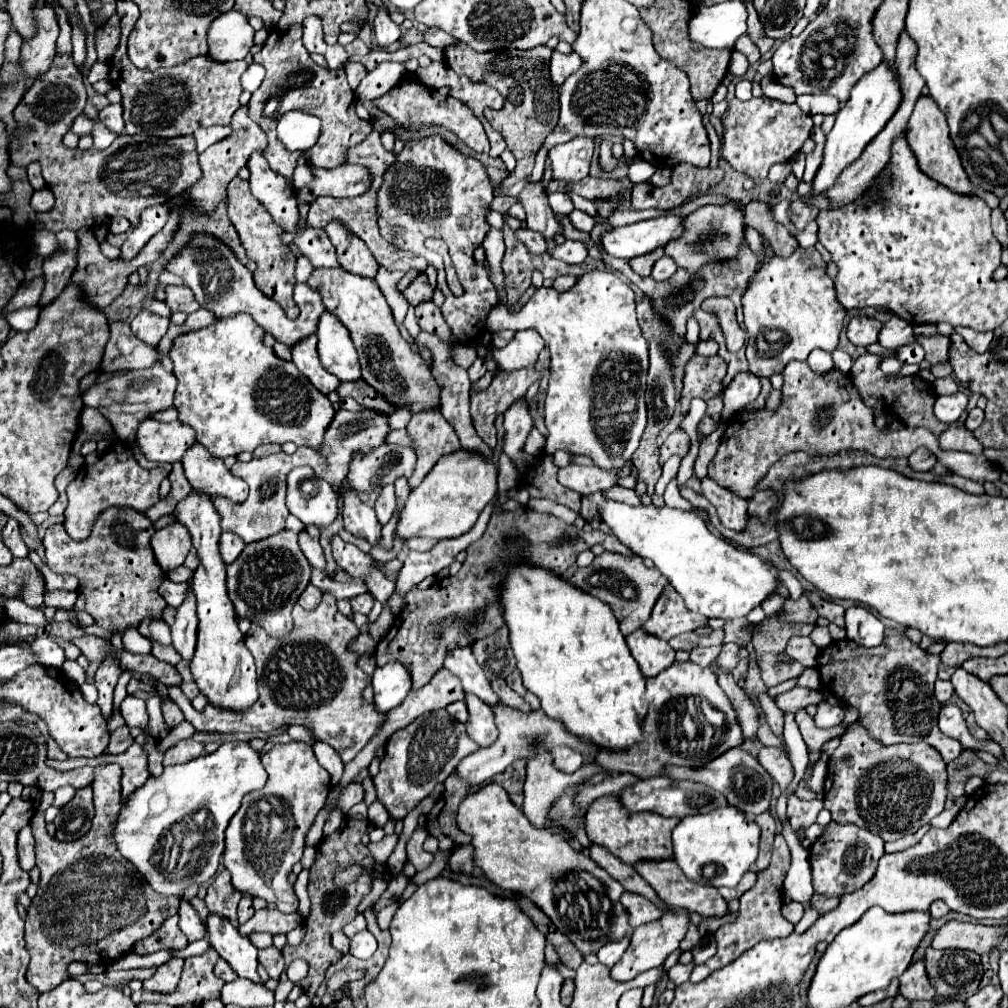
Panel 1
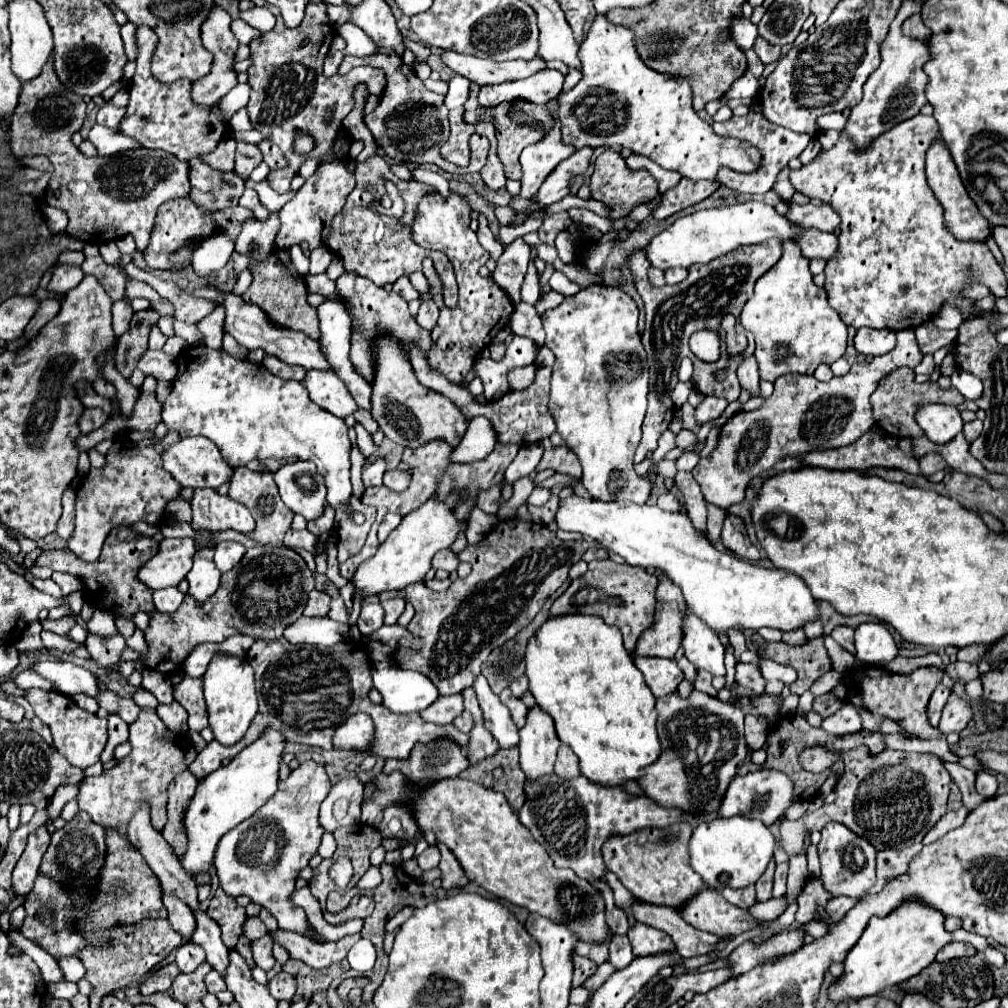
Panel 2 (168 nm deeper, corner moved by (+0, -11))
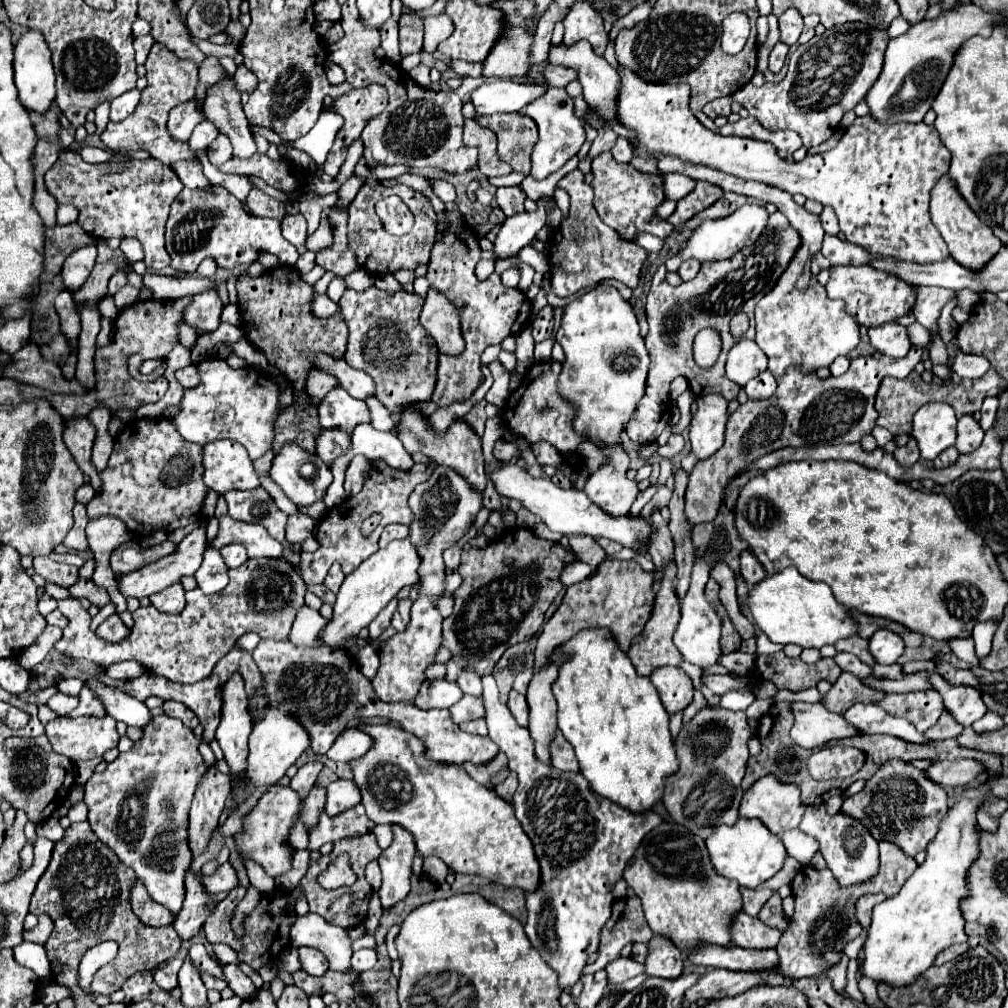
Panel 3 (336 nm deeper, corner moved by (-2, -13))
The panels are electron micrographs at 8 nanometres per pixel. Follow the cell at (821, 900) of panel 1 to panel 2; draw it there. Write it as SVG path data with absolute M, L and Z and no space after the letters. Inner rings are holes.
M838 896L838 898L834 898L834 900L828 902L828 906L826 906L826 914L828 914L834 922L840 922L842 916L846 916L848 910L852 910L856 904L858 904L858 900Z

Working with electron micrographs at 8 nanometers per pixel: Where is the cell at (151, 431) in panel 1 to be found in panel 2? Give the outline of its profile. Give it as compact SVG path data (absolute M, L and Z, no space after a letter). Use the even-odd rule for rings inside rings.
M204 436L194 438L182 438L180 442L168 446L164 450L164 468L182 484L188 488L218 488L224 482L230 482L234 476L234 468L226 464L226 460L220 456L220 450L216 444Z

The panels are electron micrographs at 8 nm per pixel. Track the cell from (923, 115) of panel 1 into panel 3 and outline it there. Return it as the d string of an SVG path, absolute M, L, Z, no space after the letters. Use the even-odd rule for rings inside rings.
M950 174L940 176L940 180L936 182L934 190L932 190L932 198L930 198L930 216L934 226L938 228L938 232L942 234L942 238L946 240L948 248L950 248L950 256L970 268L970 270L978 270L982 268L1004 244L998 242L998 238L994 238L994 232L990 230L990 226L986 226L976 214L974 210L970 210L968 202L962 200L962 194L958 192L956 184L950 180Z

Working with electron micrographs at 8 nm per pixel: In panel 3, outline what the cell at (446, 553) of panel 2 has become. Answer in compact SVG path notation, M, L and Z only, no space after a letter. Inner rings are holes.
M452 546L452 548L444 550L444 564L446 564L448 570L458 570L460 554L462 554L462 550L458 546Z

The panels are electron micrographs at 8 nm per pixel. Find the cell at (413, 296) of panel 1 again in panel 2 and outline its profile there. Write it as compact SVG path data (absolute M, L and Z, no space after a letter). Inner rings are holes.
M424 300L420 310L418 310L418 316L416 316L416 322L424 328L424 330L432 330L436 326L436 320L438 320L438 306L432 302L432 300Z

